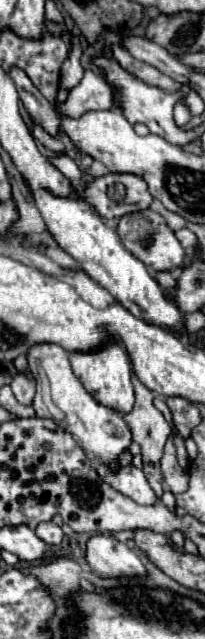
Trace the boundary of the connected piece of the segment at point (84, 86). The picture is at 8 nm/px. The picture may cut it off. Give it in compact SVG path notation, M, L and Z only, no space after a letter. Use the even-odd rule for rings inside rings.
M84 70L84 78L68 94L68 100L60 106L60 114L78 118L90 110L116 108L116 88L110 86L100 72Z

